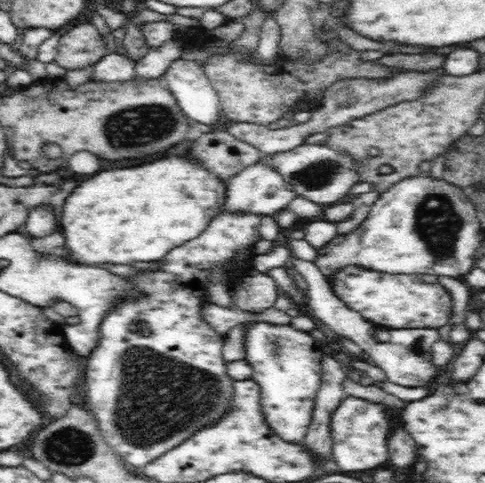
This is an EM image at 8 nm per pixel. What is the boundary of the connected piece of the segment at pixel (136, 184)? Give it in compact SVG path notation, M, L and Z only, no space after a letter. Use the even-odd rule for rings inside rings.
M168 156L138 168L104 170L82 182L62 206L61 234L66 238L64 247L70 250L66 257L97 266L105 263L146 266L158 262L176 246L198 238L211 220L225 210L227 183L227 180L220 179L192 157Z

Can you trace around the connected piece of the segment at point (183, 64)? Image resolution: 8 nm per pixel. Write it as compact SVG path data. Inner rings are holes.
M177 59L169 64L162 78L181 109L181 113L188 120L194 120L200 124L213 125L220 118L221 102L214 87L210 84L209 78L204 73L202 63Z

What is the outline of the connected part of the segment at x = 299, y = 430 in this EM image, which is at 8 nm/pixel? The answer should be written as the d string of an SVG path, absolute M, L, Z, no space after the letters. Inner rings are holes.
M250 320L244 323L244 360L253 368L252 379L262 388L262 400L264 405L263 415L271 429L286 441L302 443L312 422L314 410L314 398L322 384L322 349L321 344L306 331L295 330L292 326L272 324L265 320ZM274 346L279 346L279 355L274 353Z

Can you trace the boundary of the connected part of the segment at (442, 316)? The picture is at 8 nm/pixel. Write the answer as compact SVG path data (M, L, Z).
M360 264L336 268L328 279L338 298L376 326L391 328L440 328L452 318L451 294L440 283L426 284L416 273L380 272Z

